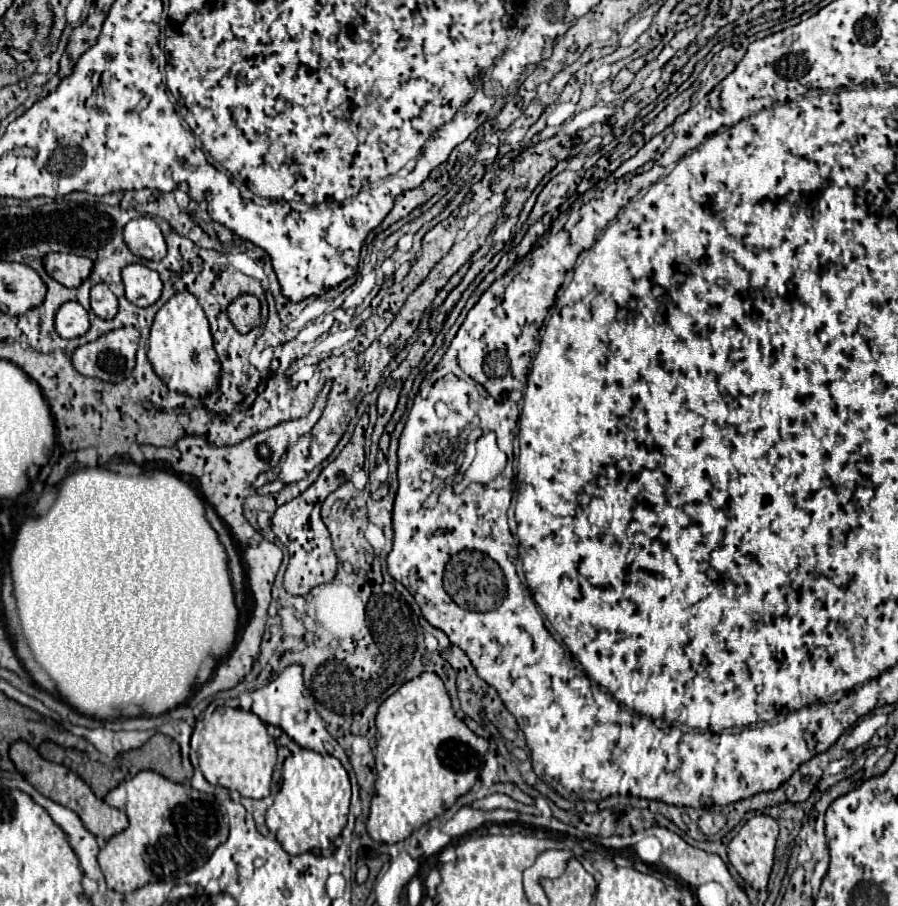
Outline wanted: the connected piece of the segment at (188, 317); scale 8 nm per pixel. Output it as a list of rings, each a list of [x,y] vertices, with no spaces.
[[[180,292],[160,308],[150,330],[148,360],[152,362],[152,368],[162,378],[162,382],[174,392],[192,398],[204,398],[216,392],[222,368],[212,346],[208,318],[192,294]]]

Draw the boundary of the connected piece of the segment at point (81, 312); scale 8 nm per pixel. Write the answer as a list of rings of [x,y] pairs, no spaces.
[[[66,302],[56,312],[56,332],[62,338],[78,338],[84,336],[90,328],[88,312],[78,302]]]

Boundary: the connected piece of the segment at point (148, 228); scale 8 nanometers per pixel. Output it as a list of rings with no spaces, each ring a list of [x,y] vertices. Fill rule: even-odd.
[[[134,218],[124,226],[124,242],[140,258],[162,260],[166,256],[166,242],[152,218]]]

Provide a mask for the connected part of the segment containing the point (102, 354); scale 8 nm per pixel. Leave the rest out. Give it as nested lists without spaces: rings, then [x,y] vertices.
[[[126,326],[126,328],[106,332],[98,340],[76,348],[76,352],[72,354],[72,362],[74,362],[76,370],[84,376],[92,376],[92,378],[98,378],[98,380],[104,380],[104,382],[122,382],[134,370],[138,338],[140,338],[140,334],[134,326]]]

